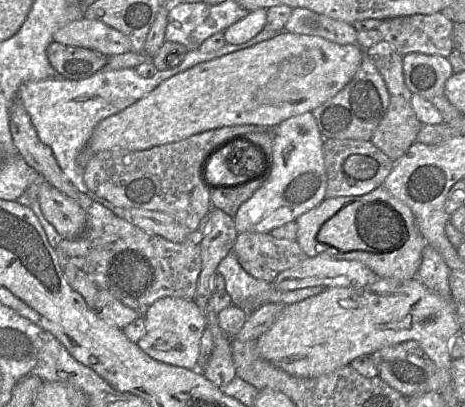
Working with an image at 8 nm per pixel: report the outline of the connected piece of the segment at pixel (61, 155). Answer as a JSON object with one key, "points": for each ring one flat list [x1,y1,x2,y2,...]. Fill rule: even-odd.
{"points":[[262,29,255,37,241,44,226,43,222,48,212,52,201,52,199,49,188,51,183,61,175,68,157,70,150,78,139,76,135,69,99,70,94,75,82,80,41,80,28,81,20,86,18,98,21,99,38,138,49,146,57,164,68,180,83,194,91,192,84,180,84,169,78,164,78,155,88,147,89,138,95,127,105,118,116,114,152,92,166,79,193,66,219,58,223,55,246,49,255,44,269,40,282,31]]}

